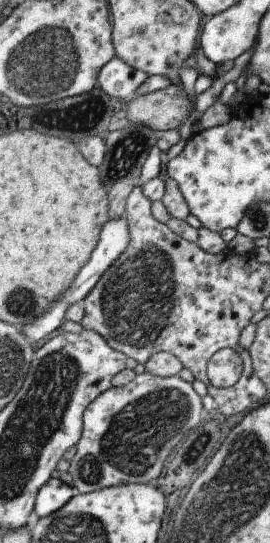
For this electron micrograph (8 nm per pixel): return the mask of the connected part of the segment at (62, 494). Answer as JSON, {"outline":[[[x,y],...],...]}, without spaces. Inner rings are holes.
{"outline":[[[49,478],[36,493],[33,518],[42,518],[52,514],[64,503],[67,503],[75,493],[77,493],[75,487],[67,486],[59,479]]]}

